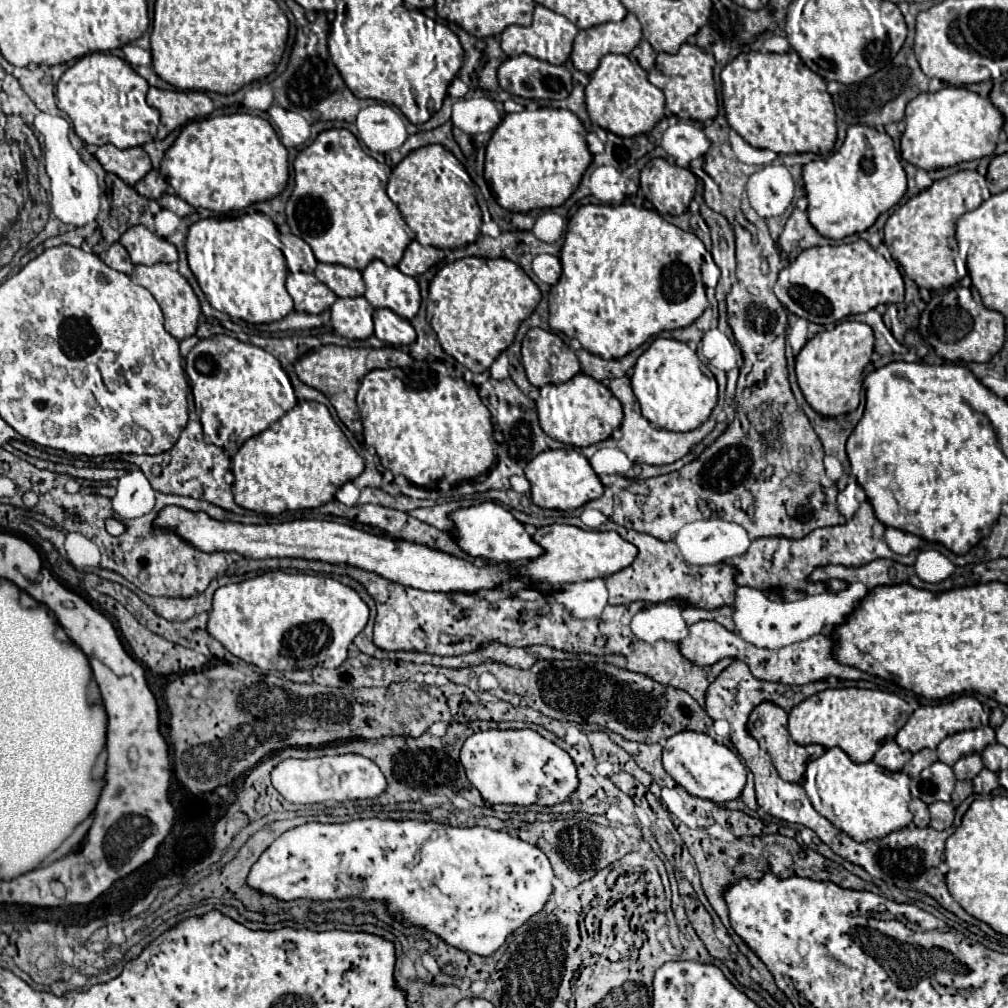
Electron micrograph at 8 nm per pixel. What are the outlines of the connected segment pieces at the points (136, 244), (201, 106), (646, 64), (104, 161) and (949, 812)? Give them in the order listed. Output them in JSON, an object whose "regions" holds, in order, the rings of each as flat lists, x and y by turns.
{"regions":[[[131,226,119,240,135,264,153,266,159,262,177,262,177,248,165,238,155,236,145,226]],[[149,88,147,102,161,112,159,138,165,138,175,128,213,112,213,100,205,92]],[[641,40,637,44,637,48,628,55,629,59,641,66,643,70,651,70,653,64,655,64,655,58,657,58,657,52,653,50,653,46,647,42,647,40]],[[103,144,97,148,95,156,107,172,117,174,129,186,137,184,151,170,151,160,149,160,147,152,139,146,119,150,113,144]],[[933,802,929,806,929,812,931,812,931,828,935,830,945,830,953,824,953,818,955,818,955,808,953,804,949,802]]]}

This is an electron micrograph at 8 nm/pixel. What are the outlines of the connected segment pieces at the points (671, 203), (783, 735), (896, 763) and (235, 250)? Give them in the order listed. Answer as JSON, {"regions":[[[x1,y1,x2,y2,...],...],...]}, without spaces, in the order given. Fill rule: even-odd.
{"regions":[[[653,158,641,170,641,190,659,214,679,216,689,208,697,178,691,170]],[[761,702,759,706,755,706,751,716,749,716,749,726,747,728,749,728,751,736,761,744,761,748,767,750,767,754,771,756,771,762,777,768,779,776,787,782,799,782,801,776,805,774,807,762,815,756,819,758,825,752,823,746,815,746,815,744,801,746,801,744,793,742,793,738,787,732,787,712,773,702]],[[889,740,877,750,877,754,873,756,873,762,877,762,885,770,895,772,895,770,901,770,905,766,905,762,909,762,911,756,913,754,909,750,901,750,893,740]],[[263,212,239,214,235,218,211,216,195,222,187,234,187,260,201,290,215,310,245,322,275,322,293,310,285,288,287,264,275,242,279,230]]]}

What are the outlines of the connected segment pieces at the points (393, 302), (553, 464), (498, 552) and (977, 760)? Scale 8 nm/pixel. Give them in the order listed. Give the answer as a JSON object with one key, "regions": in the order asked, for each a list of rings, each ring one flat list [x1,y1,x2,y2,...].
{"regions":[[[373,260,363,270,365,298,373,308,389,308,401,318,413,318,421,306,419,284,415,278,405,276,395,266]],[[563,448,563,450,547,450,537,454,527,466,525,466,525,476,531,484,531,502,541,506,541,508,551,508,551,510,577,510,585,506,587,502,599,498,603,494,603,484,593,472,589,460,579,454,579,450,573,448]],[[483,502,479,506,469,506,455,510,451,514,451,520,455,522,457,532,457,544,473,558,485,558,491,562,531,562,545,554,545,550,533,542,531,534,525,530,525,524,521,524,507,508,503,508,497,502]],[[967,754,961,760,957,760,953,766,957,780,973,780,981,770,983,770,983,762,979,754]]]}

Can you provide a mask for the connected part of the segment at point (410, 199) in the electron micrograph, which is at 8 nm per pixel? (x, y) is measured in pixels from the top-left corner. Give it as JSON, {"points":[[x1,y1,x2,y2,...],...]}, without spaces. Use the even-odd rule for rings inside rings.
{"points":[[431,144,407,154,391,172,389,198,401,210,403,220,415,232,413,240,423,246,463,248,479,238,481,210,473,194,473,180,465,166,441,144]]}

